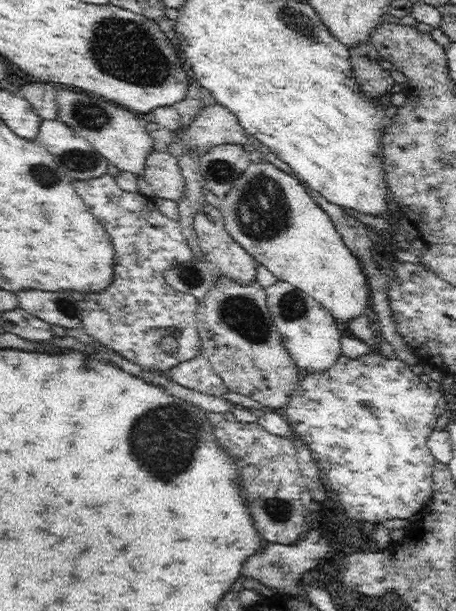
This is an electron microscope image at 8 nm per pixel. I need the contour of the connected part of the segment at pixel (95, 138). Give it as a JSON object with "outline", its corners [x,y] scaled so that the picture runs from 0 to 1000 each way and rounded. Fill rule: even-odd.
{"outline":[[[136,147],[125,162],[129,193],[171,221],[195,229],[221,257],[232,259],[265,283],[274,280],[298,290],[318,286],[320,265],[338,249],[338,227],[294,183],[259,173],[254,167],[224,164],[211,154],[197,160],[193,154]]]}

